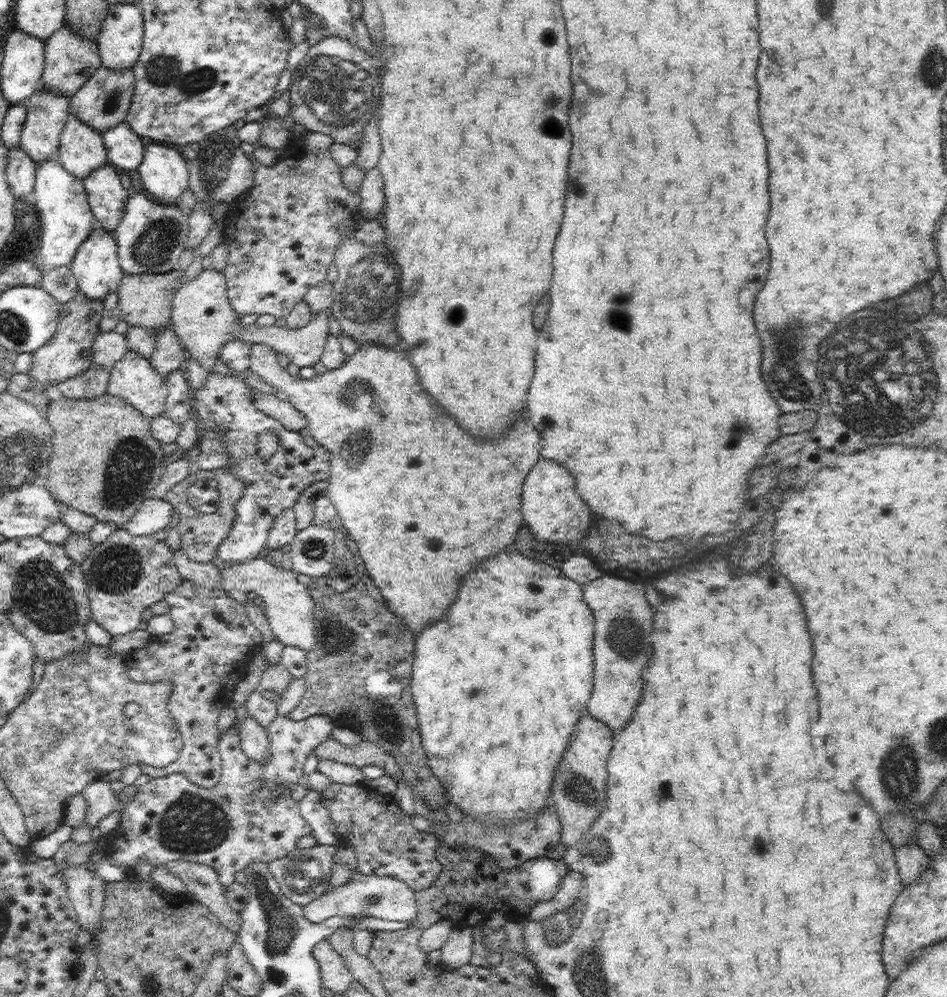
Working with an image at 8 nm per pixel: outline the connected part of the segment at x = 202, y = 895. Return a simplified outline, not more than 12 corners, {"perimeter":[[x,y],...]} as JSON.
{"perimeter":[[184,860],[165,866],[232,933],[240,913],[216,870]]}

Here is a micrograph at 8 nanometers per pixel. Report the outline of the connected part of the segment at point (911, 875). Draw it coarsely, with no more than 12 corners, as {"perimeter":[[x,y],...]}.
{"perimeter":[[916,841],[894,850],[903,886],[914,883],[930,858]]}

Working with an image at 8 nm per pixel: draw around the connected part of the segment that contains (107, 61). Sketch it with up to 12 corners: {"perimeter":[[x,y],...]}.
{"perimeter":[[137,2],[109,3],[97,36],[101,65],[133,68],[144,34]]}

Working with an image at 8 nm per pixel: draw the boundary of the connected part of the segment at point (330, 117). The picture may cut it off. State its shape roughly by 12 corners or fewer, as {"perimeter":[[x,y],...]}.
{"perimeter":[[348,39],[311,46],[291,74],[309,132],[358,149],[380,117],[374,60]]}

